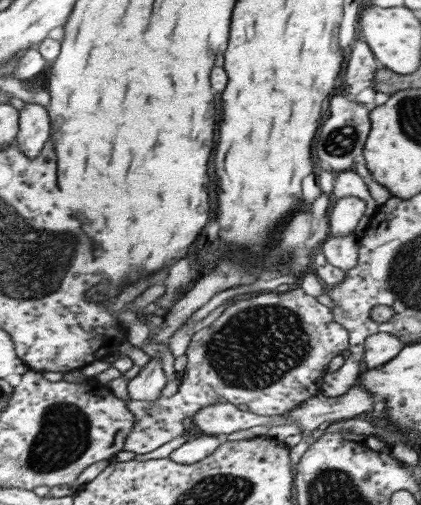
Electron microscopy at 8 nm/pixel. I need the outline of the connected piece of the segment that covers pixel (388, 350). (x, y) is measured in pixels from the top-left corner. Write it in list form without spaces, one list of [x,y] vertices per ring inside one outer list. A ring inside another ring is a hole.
[[[377,332],[368,336],[363,342],[362,367],[365,370],[380,368],[382,364],[395,358],[403,346],[399,338],[391,334]]]

